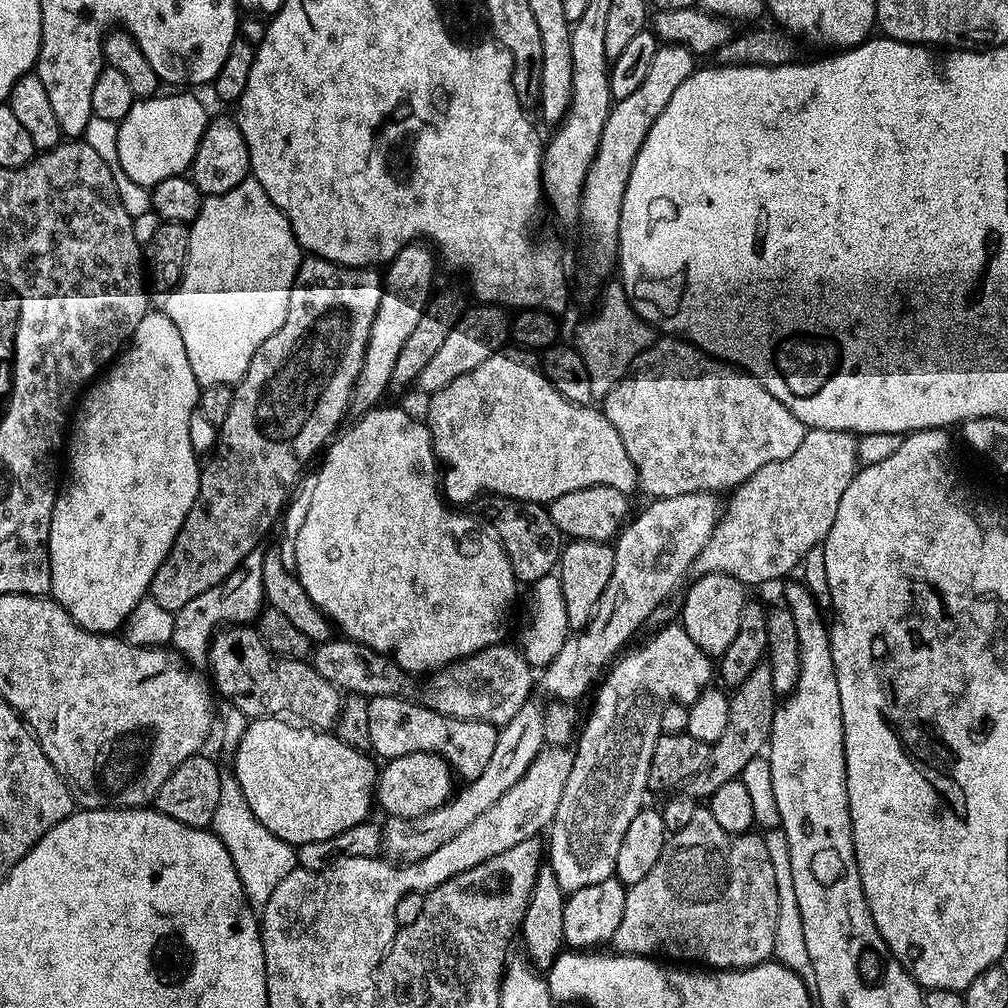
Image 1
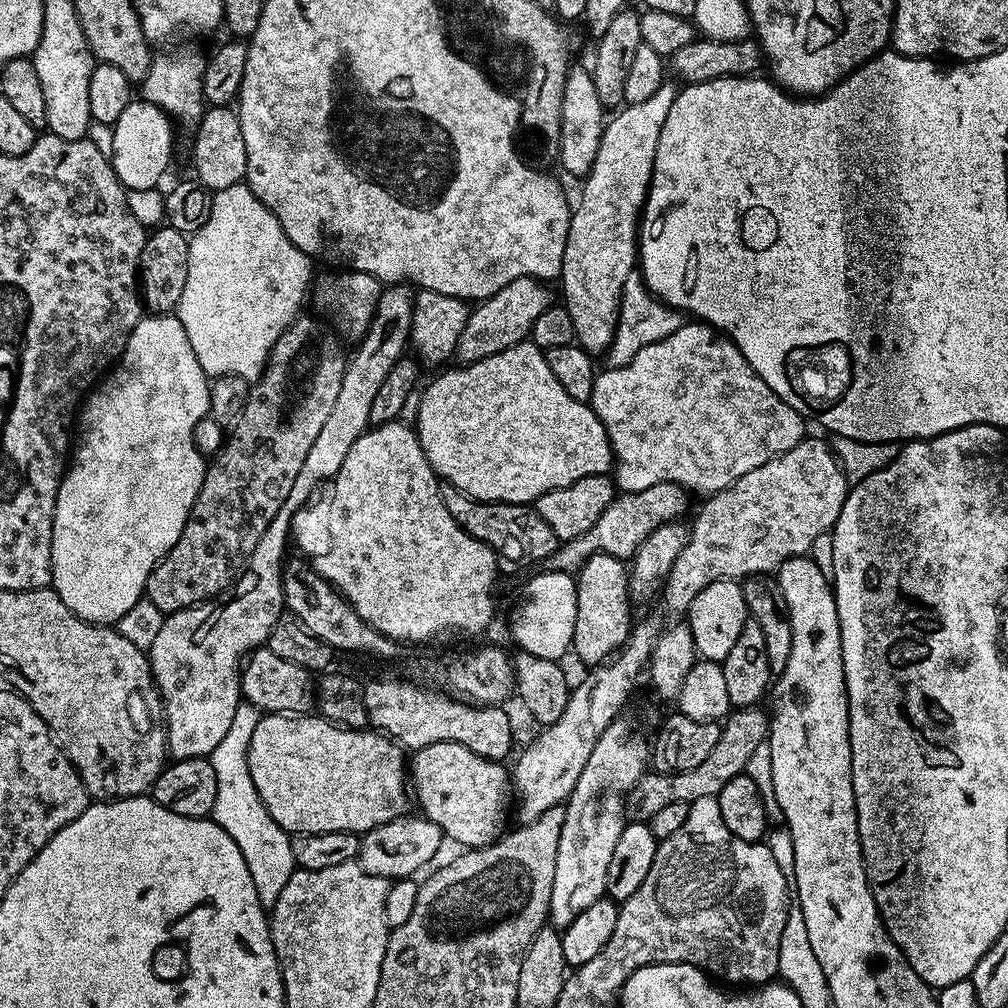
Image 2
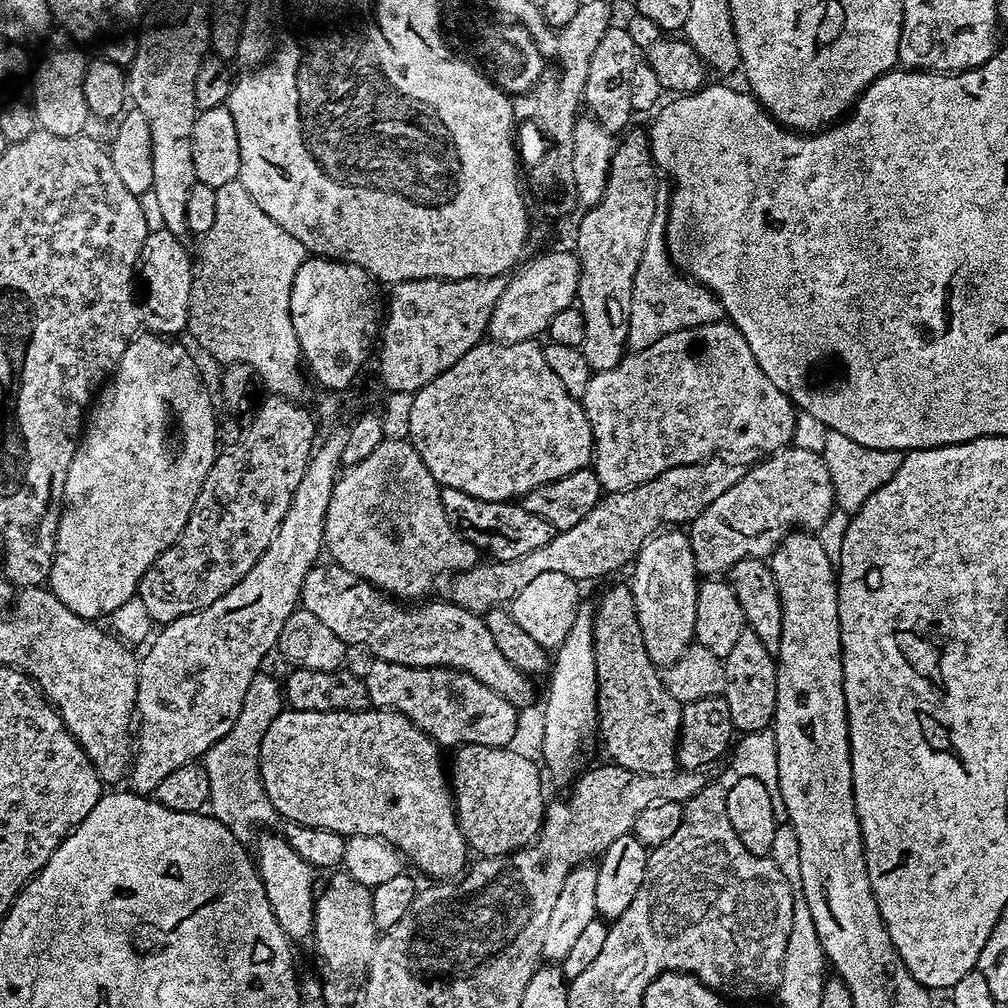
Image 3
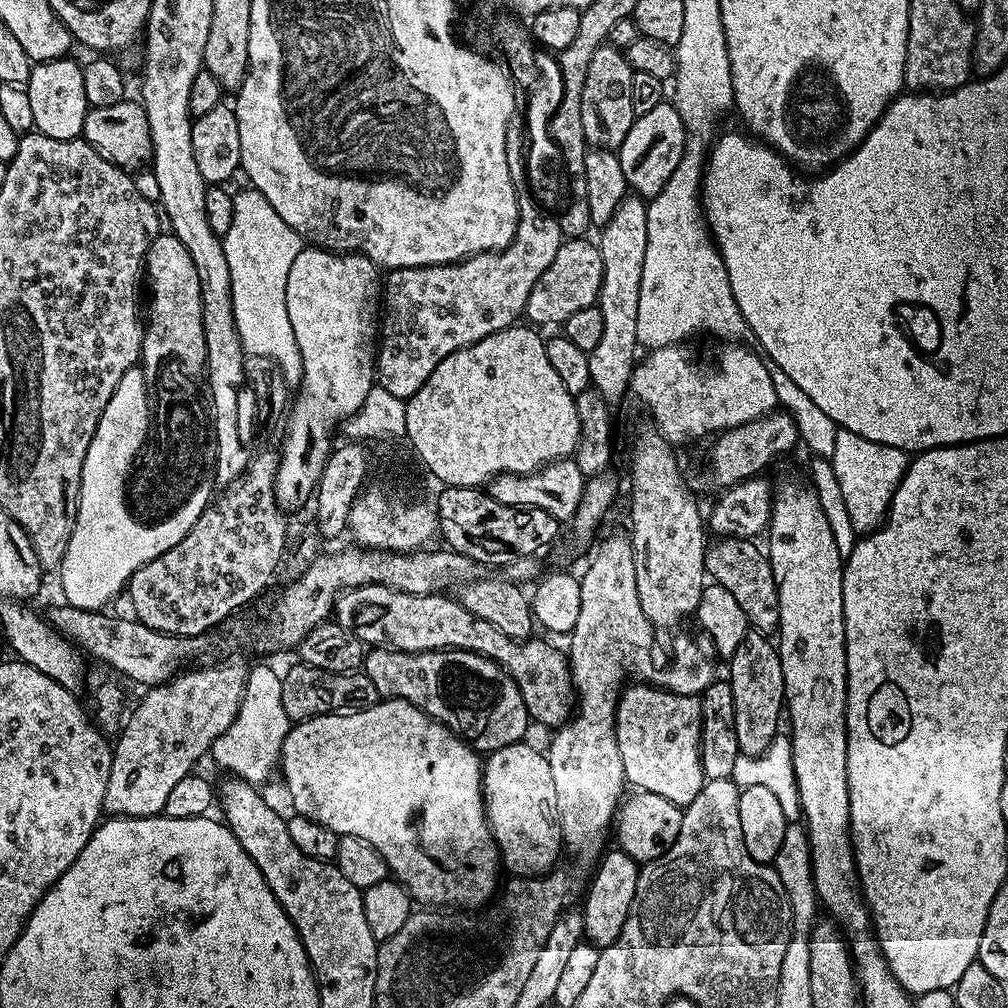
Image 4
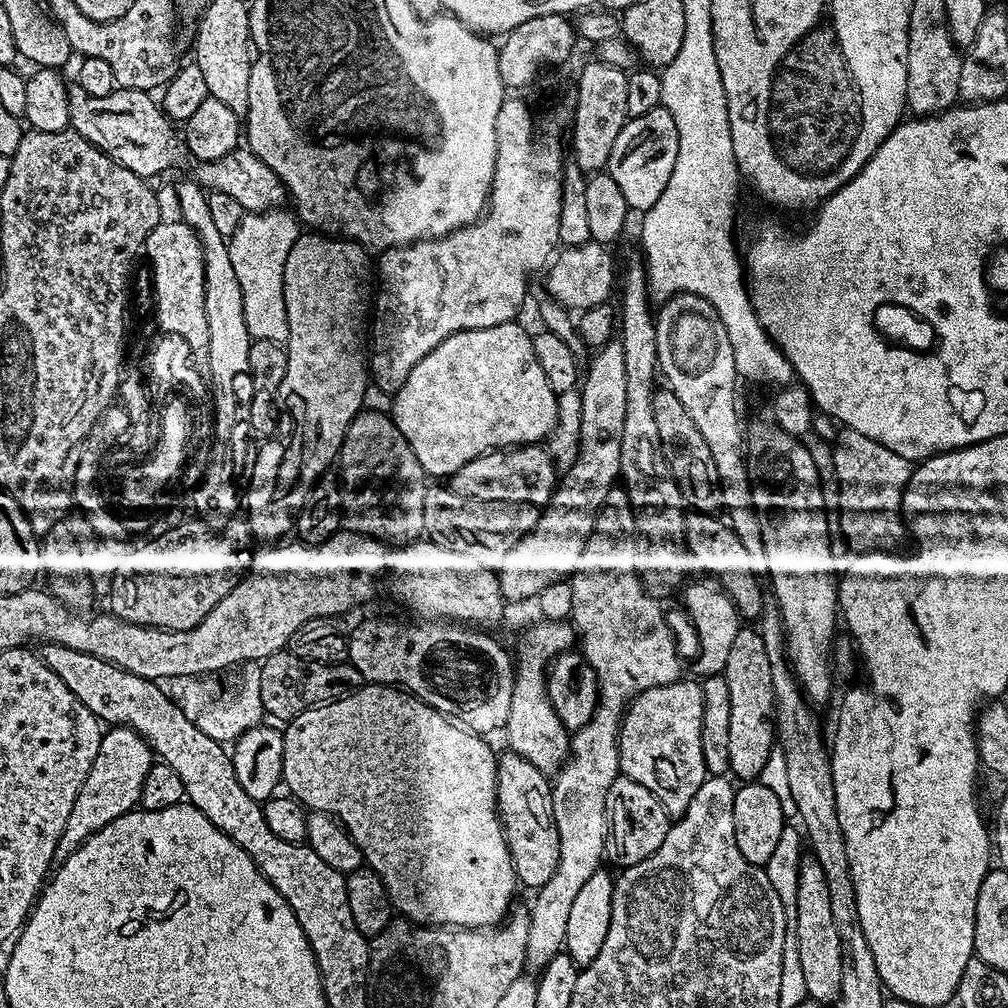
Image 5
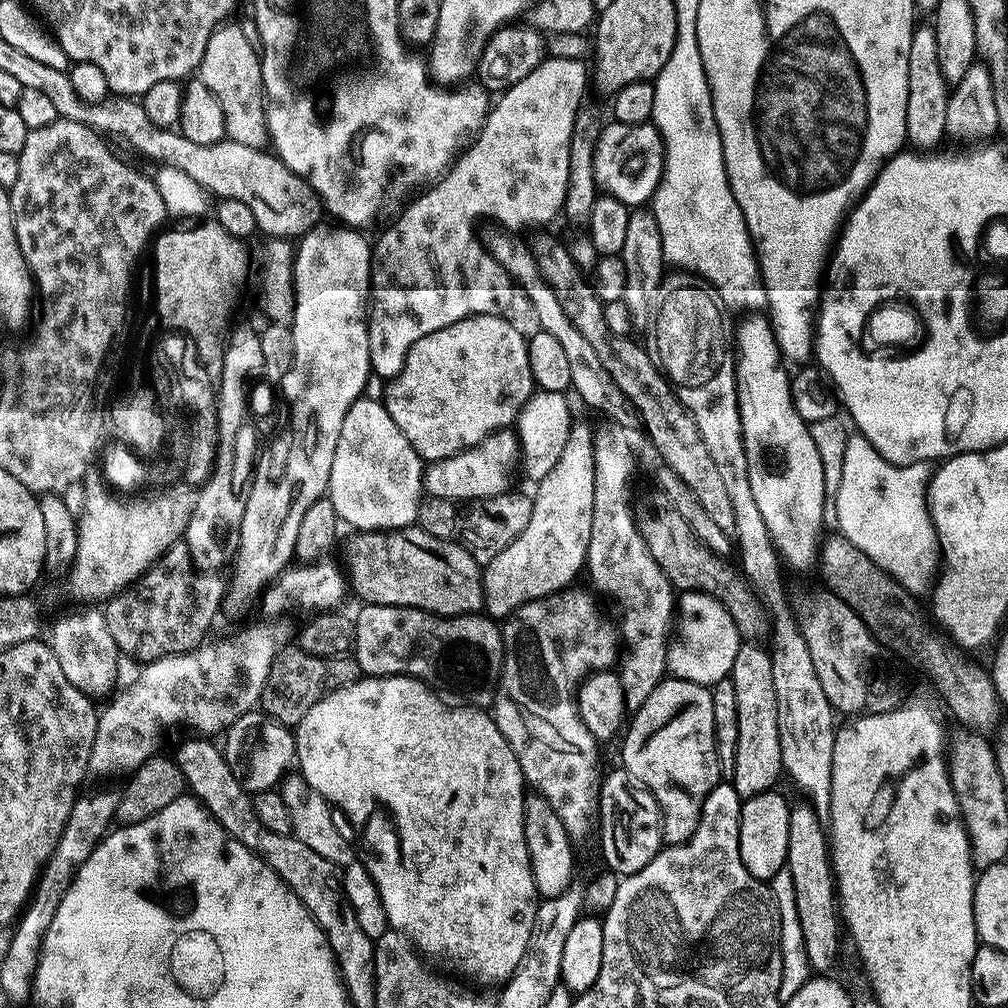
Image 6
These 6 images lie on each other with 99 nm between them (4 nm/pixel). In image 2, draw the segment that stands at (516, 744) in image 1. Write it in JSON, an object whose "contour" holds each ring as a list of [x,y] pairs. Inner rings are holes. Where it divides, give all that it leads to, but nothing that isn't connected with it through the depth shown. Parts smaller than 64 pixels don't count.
{"contour":[[[405,814],[360,836],[360,855],[358,863],[375,876],[386,878],[390,882],[415,877],[419,868],[427,869],[432,859],[440,852],[442,833],[433,820],[423,815]]]}

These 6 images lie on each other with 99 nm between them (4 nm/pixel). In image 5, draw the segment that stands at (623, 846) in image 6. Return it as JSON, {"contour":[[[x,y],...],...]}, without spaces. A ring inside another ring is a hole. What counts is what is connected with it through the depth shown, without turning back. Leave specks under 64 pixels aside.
{"contour":[[[623,774],[617,776],[606,794],[606,810],[608,815],[608,837],[604,843],[604,855],[607,863],[617,864],[623,870],[650,858],[658,846],[662,846],[662,838],[666,838],[670,827],[668,811],[658,802],[658,798],[646,786],[634,782]]]}

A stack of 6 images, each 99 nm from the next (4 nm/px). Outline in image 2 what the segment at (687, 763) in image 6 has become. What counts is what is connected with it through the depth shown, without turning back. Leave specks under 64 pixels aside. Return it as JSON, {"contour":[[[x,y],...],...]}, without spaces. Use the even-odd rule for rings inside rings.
{"contour":[[[595,553],[580,571],[575,573],[577,588],[577,617],[574,623],[571,651],[580,655],[587,666],[604,663],[624,647],[632,633],[632,604],[630,599],[630,568],[623,559],[610,554]]]}

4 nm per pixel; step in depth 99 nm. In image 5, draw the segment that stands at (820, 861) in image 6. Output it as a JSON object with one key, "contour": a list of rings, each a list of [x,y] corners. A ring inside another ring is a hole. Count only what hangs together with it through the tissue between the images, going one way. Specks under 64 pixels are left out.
{"contour":[[[812,854],[800,857],[794,931],[798,942],[798,962],[802,966],[802,975],[806,977],[808,999],[820,1006],[835,1005],[839,1001],[842,986],[842,942],[838,942],[838,926],[834,926],[830,911],[826,877]]]}

